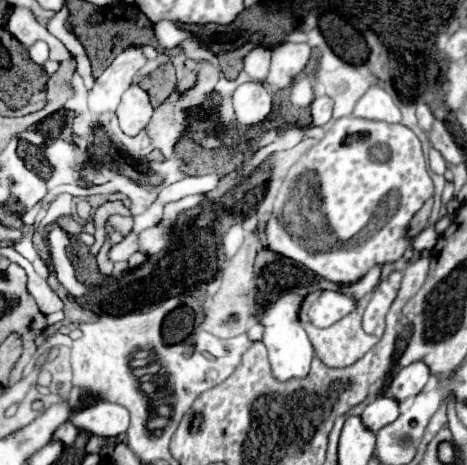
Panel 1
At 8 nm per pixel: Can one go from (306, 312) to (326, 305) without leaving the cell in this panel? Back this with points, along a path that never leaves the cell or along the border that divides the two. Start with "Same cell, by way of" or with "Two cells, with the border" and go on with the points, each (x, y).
Same cell, by way of (316, 307)

